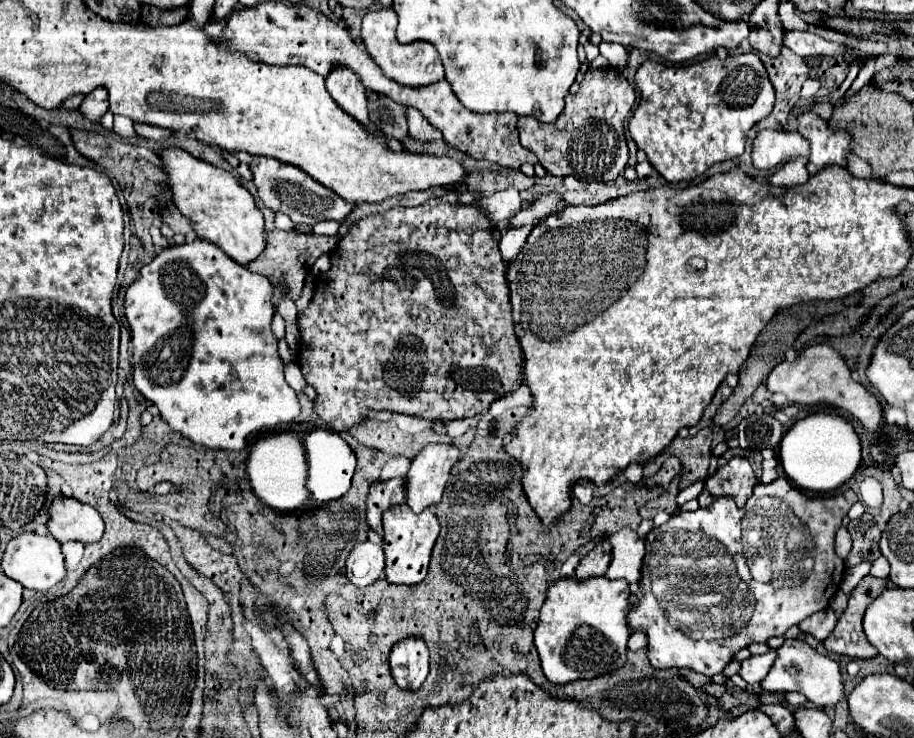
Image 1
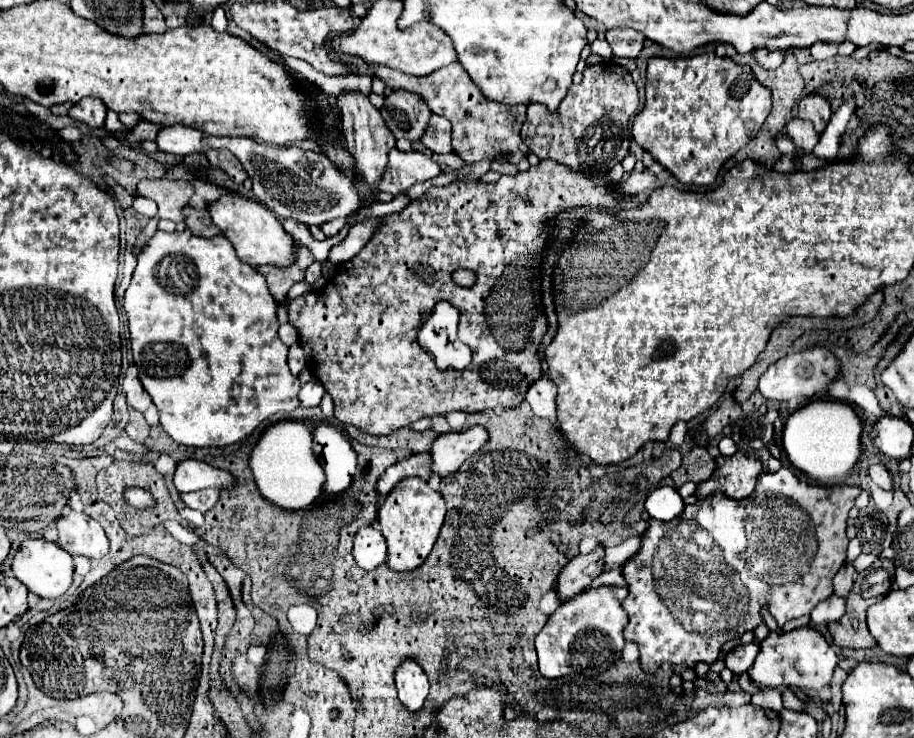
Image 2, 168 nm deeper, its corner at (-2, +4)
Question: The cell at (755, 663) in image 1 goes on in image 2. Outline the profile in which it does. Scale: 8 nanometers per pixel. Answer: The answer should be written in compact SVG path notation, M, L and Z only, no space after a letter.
M741 643L725 655L725 667L731 669L735 675L745 673L749 669L749 665L753 665L757 651L759 651L757 643Z

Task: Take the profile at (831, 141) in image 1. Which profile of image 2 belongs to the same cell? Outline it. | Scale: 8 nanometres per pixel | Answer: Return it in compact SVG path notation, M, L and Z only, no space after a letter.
M811 93L811 95L805 95L801 101L799 101L799 119L807 119L815 125L817 133L823 133L829 117L831 117L831 105L827 101L827 97L819 95L819 93Z

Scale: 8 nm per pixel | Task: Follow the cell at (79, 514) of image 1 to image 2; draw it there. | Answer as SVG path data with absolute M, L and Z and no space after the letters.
M69 511L57 519L59 545L71 555L83 555L89 559L101 559L109 553L109 541L101 525L85 513Z

